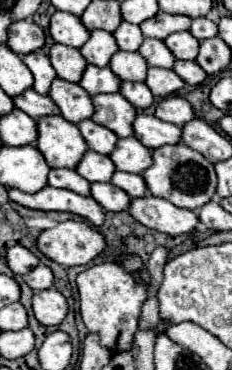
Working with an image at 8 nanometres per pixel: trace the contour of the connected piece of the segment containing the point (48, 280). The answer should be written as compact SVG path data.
M38 264L38 268L34 268L32 272L28 272L24 276L26 284L32 288L32 290L46 290L46 288L52 288L52 282L54 282L54 276L52 276L52 270L46 268L44 264Z

